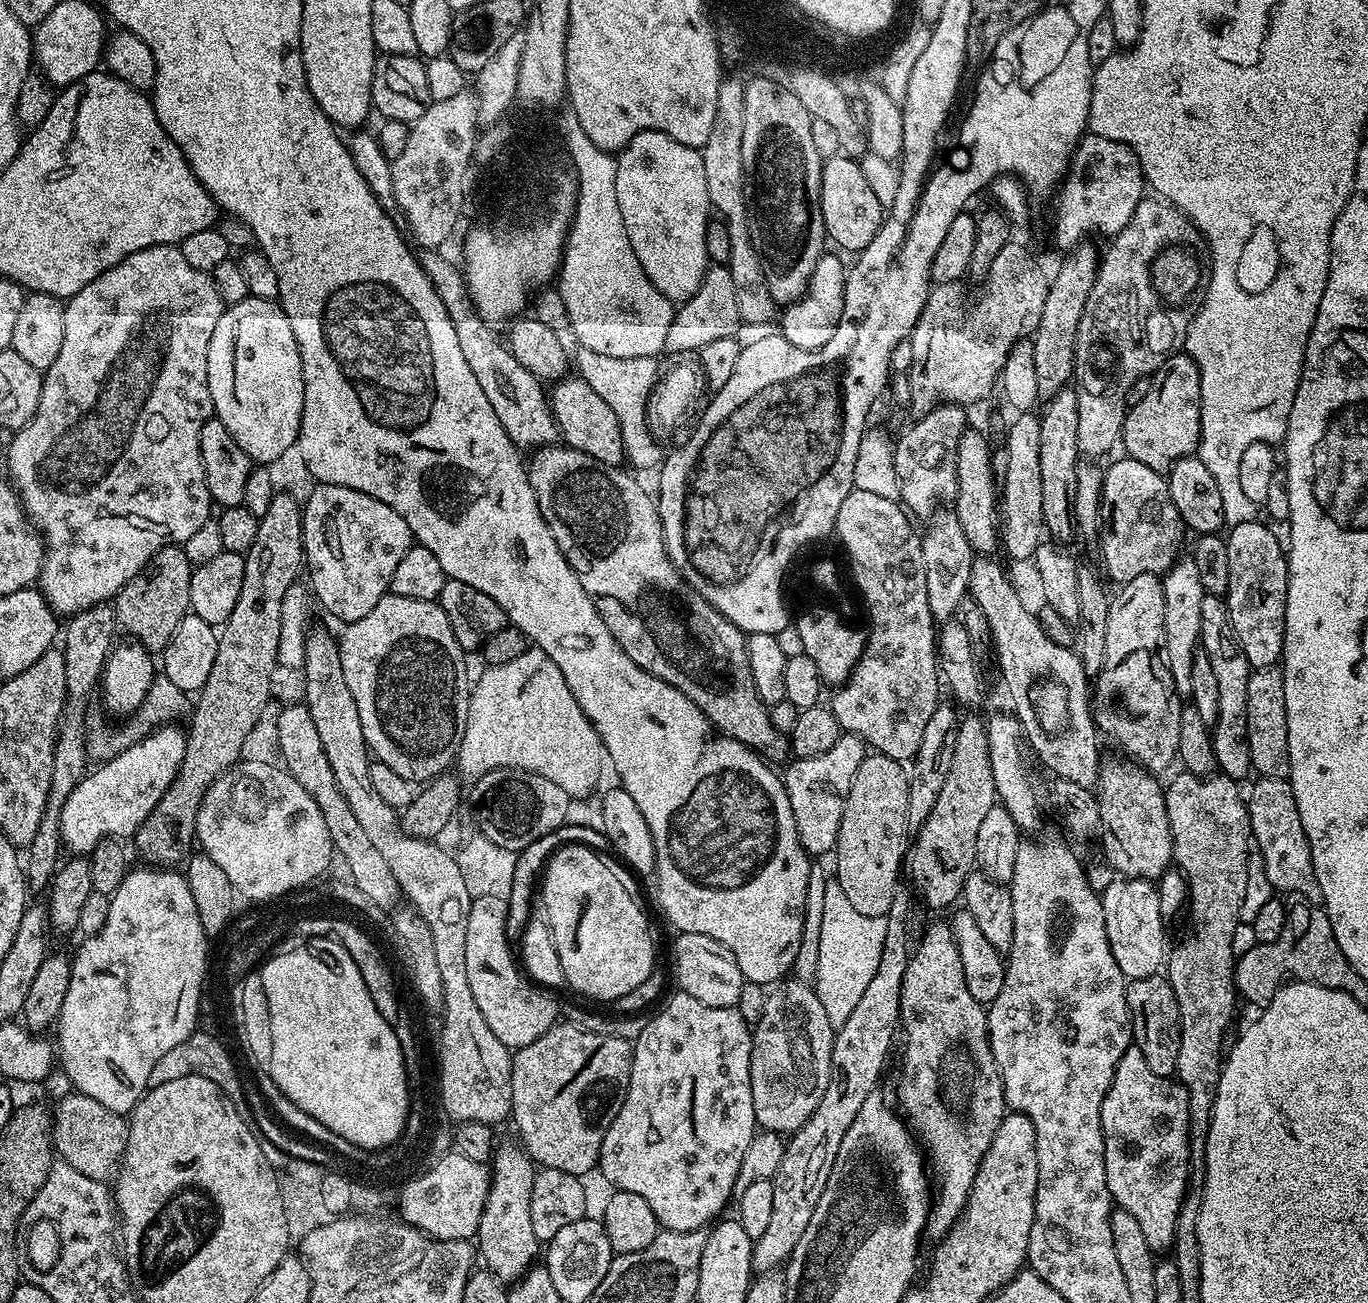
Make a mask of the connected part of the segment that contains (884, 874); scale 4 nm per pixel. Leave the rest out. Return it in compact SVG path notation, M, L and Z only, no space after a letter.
M879 754L865 755L862 766L858 766L858 774L854 774L854 782L850 786L850 794L846 798L846 810L842 810L842 826L838 830L834 857L836 856L836 872L834 879L842 886L846 899L861 914L887 917L894 890L902 876L902 865L906 860L906 840L908 832L906 822L906 798L908 797L909 773L899 760L891 760Z

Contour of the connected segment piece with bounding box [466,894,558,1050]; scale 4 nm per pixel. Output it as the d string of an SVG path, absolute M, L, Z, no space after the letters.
M491 894L473 896L470 906L470 922L466 922L466 975L470 977L470 990L474 993L474 1002L478 1002L478 1010L482 1010L482 1018L486 1018L486 1026L494 1030L498 1042L502 1042L509 1050L530 1046L542 1034L546 1034L558 1023L556 1016L556 1000L551 991L537 986L522 971L513 945L506 938L506 910L508 901L494 898Z

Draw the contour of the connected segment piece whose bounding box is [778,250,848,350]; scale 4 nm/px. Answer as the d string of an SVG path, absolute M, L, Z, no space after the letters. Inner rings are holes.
M825 251L814 266L814 274L810 274L807 293L795 304L789 304L783 309L784 317L779 317L779 331L794 346L802 350L814 350L826 346L830 338L834 338L834 330L842 318L844 309L844 291L846 290L846 264L843 264L837 253ZM833 252L833 253L832 253Z

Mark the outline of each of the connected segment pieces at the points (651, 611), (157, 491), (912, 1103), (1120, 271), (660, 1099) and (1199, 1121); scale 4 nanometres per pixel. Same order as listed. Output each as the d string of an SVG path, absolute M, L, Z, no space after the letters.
M545 446L535 449L531 455L533 455L532 460L530 456L526 464L528 481L536 495L538 506L542 510L542 518L546 518L546 526L550 526L550 534L554 534L554 542L558 542L558 550L562 550L566 562L574 570L578 582L582 582L582 590L586 590L586 594L594 602L602 622L606 622L606 630L610 630L610 634L616 639L618 646L622 646L624 653L639 668L647 672L651 671L658 678L670 682L670 686L682 690L682 694L689 696L704 712L704 717L719 729L723 735L730 737L731 740L742 742L747 748L763 757L765 761L771 762L773 765L780 763L780 765L783 765L790 756L790 740L785 733L774 730L774 722L770 722L768 705L762 702L762 698L758 698L758 690L754 690L754 674L750 674L750 658L748 657L748 637L741 628L734 626L734 622L730 622L718 609L710 606L710 602L706 602L706 598L702 598L694 589L690 588L688 581L681 576L680 571L670 562L668 551L664 545L660 509L653 493L651 496L631 476L631 474L633 475L631 471L628 471L629 473L623 472L625 470L623 467L598 462L594 458L590 458L590 454L582 454L582 450L574 450L567 446Z
M174 244L138 250L122 258L118 266L94 278L94 282L82 286L78 294L67 297L64 305L66 334L62 337L62 350L58 353L54 366L50 366L48 371L43 373L42 398L38 402L34 418L26 427L19 429L13 435L16 437L8 444L9 474L7 473L12 487L20 495L24 513L28 515L44 541L44 561L40 567L38 590L57 617L71 618L96 604L115 601L122 586L126 586L130 578L134 578L143 570L146 562L150 562L150 558L158 549L165 546L183 546L186 538L196 533L213 515L214 505L210 490L206 486L200 439L202 426L214 416L208 385L210 334L214 334L214 326L218 326L218 318L225 307L211 275L202 270L194 270L194 266L190 266L190 262L182 258L180 247Z
M951 923L932 924L924 932L924 937L920 940L920 945L915 945L914 951L908 957L908 965L906 966L906 974L902 978L902 986L900 987L900 1023L898 1025L898 1052L900 1048L900 1077L896 1080L896 1100L900 1103L899 1111L906 1117L906 1123L914 1133L915 1139L926 1149L927 1155L930 1157L930 1168L936 1171L936 1180L934 1176L934 1207L928 1214L927 1235L933 1236L933 1241L939 1242L944 1239L944 1235L950 1231L956 1224L956 1220L964 1212L964 1207L968 1201L970 1190L974 1186L974 1178L978 1174L978 1166L982 1162L982 1158L986 1154L986 1150L990 1150L990 1142L994 1142L994 1134L998 1130L998 1126L1002 1122L1006 1111L1004 1102L1004 1087L1002 1086L1002 1078L998 1074L998 1066L994 1062L994 1056L990 1050L990 1042L988 1041L988 1013L985 1005L979 1004L974 998L974 994L970 994L970 990L966 990L966 978L962 978L962 960L958 958L958 946L954 942L954 934L952 933Z
M1155 194L1145 195L1144 199L1138 202L1130 222L1126 222L1126 226L1118 235L1111 237L1109 244L1112 245L1109 246L1108 252L1106 248L1106 251L1103 253L1100 261L1100 272L1096 275L1094 290L1090 290L1090 298L1086 302L1086 310L1082 314L1082 322L1078 322L1078 334L1076 335L1074 387L1076 389L1076 397L1078 398L1078 450L1081 457L1084 458L1100 458L1096 456L1106 455L1115 444L1117 447L1121 443L1124 430L1124 414L1129 407L1126 402L1126 394L1130 394L1130 386L1134 386L1134 382L1138 382L1138 378L1143 376L1151 377L1152 373L1158 370L1158 366L1162 366L1165 358L1173 355L1177 351L1178 346L1185 343L1188 327L1192 325L1196 311L1198 311L1201 302L1204 300L1204 289L1208 286L1210 275L1210 253L1208 241L1204 239L1204 233L1196 228L1196 224L1191 216L1187 216L1185 212L1174 207L1169 200Z
M676 990L673 991L672 997L669 995L663 1001L664 1009L661 1010L657 1016L648 1016L644 1022L644 1029L642 1034L638 1034L638 1038L632 1046L632 1069L630 1070L630 1086L626 1090L626 1098L622 1102L622 1110L618 1110L618 1114L614 1118L614 1122L606 1130L606 1138L600 1147L600 1163L598 1165L599 1171L604 1171L604 1176L613 1185L613 1189L629 1192L630 1194L639 1194L640 1197L646 1198L646 1203L650 1205L650 1210L654 1210L654 1218L659 1222L661 1229L670 1232L689 1232L690 1230L698 1230L699 1228L711 1225L713 1221L721 1215L720 1211L728 1202L728 1198L732 1198L734 1194L734 1182L738 1178L738 1170L742 1166L742 1154L746 1154L746 1146L750 1146L750 1142L756 1137L758 1125L756 1122L756 1115L754 1114L754 1094L750 1090L750 1054L752 1053L752 1028L749 1021L740 1012L739 1007L734 1008L719 1008L718 1006L706 1006L706 1002L698 1002L698 998L694 998L690 994Z
M1180 770L1169 784L1164 788L1164 801L1166 802L1166 814L1170 818L1170 834L1172 835L1172 858L1175 867L1186 878L1188 883L1188 902L1186 905L1186 916L1188 912L1188 925L1180 936L1176 945L1171 945L1166 956L1166 975L1170 986L1174 990L1174 998L1178 998L1178 1014L1180 1015L1180 1041L1178 1042L1178 1066L1176 1067L1175 1079L1183 1086L1188 1095L1188 1159L1193 1173L1200 1174L1204 1171L1204 1159L1206 1158L1206 1146L1208 1145L1208 1123L1212 1120L1212 1107L1220 1081L1220 1070L1222 1067L1222 1051L1224 1045L1224 1030L1232 1018L1232 1011L1236 1008L1238 993L1236 991L1236 969L1234 967L1234 952L1232 956L1232 943L1236 940L1236 928L1241 927L1240 911L1242 910L1242 898L1246 898L1246 862L1250 851L1252 840L1252 827L1248 817L1248 805L1245 797L1240 796L1241 785L1237 781L1223 774L1210 776L1195 776L1189 772Z

